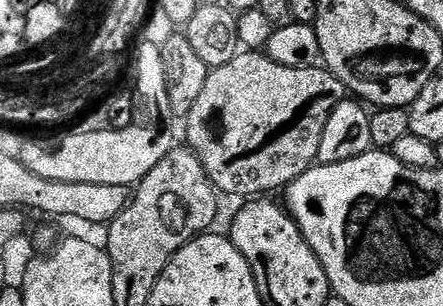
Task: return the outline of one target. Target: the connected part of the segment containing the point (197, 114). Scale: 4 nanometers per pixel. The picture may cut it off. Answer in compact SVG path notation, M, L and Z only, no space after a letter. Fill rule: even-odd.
M242 52L231 60L231 64L210 69L203 93L199 100L195 100L189 117L183 122L185 138L189 141L186 143L222 195L234 194L240 200L269 196L274 193L272 190L284 191L317 162L319 140L327 125L327 116L331 116L346 98L345 86L324 65L287 68L275 64L268 53Z

